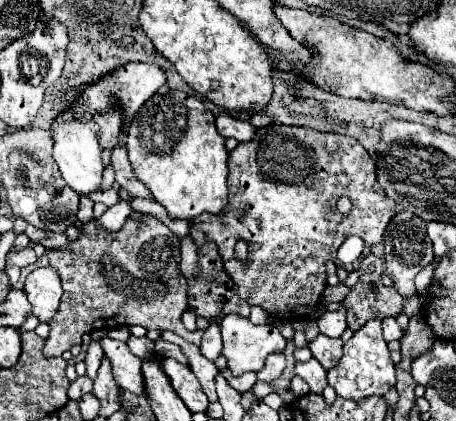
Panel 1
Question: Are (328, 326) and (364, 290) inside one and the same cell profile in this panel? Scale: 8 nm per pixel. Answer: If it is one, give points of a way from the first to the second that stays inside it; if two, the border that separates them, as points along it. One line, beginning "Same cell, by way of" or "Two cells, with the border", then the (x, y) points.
Two cells, with the border (342, 305), (346, 306), (348, 328)

